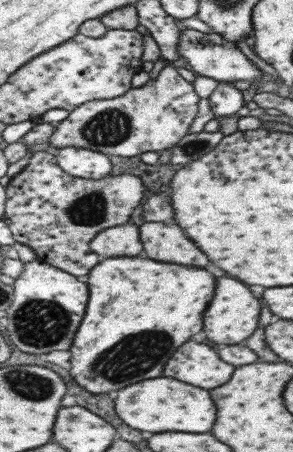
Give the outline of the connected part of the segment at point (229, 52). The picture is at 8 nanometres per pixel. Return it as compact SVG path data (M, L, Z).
M193 29L181 32L180 56L185 60L187 67L197 74L220 80L221 83L237 82L237 80L261 80L263 71L257 68L245 54L237 48L234 42L227 41L219 33L206 34Z

